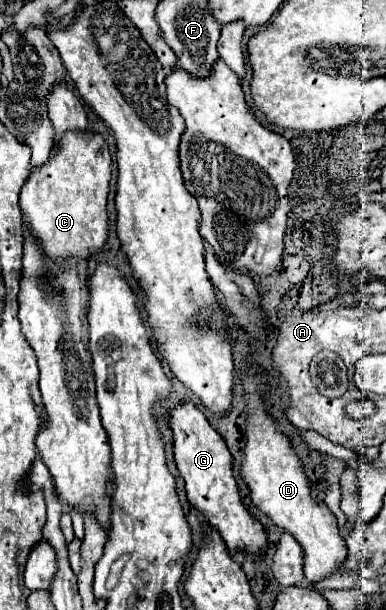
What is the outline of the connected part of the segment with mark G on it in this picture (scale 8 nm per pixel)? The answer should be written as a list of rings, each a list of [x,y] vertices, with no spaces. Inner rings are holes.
[[[183,402],[171,408],[169,428],[173,434],[173,458],[181,478],[185,480],[187,500],[191,506],[203,512],[207,524],[211,524],[221,534],[231,552],[243,550],[253,556],[261,556],[267,548],[267,534],[239,498],[237,482],[233,478],[233,456],[227,450],[223,438],[213,430],[205,414],[193,402]]]

